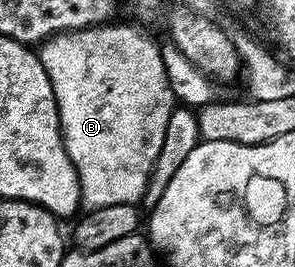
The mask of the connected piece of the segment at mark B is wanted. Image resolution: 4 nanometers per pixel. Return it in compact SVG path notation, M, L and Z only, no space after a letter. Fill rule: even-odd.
M121 21L111 25L93 25L80 31L63 31L61 35L51 35L49 39L39 44L38 54L46 69L46 77L50 77L50 85L54 89L54 97L60 114L60 132L66 145L66 153L74 165L80 178L80 201L85 212L102 209L106 205L122 205L123 203L139 204L148 187L148 178L154 169L154 161L162 149L162 137L166 137L166 121L170 121L170 113L177 106L176 95L170 89L170 81L166 77L164 52L161 44L156 44L148 35L143 35L136 27L127 27Z

